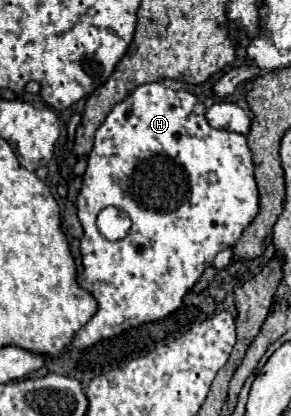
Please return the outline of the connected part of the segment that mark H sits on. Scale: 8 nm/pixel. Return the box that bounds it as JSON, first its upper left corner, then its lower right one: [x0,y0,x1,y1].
[66,82,258,352]

